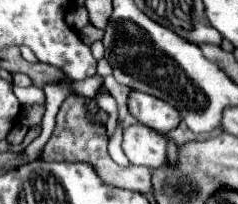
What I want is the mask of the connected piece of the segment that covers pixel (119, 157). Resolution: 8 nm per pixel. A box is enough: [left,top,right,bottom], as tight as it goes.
[109,123,129,167]

